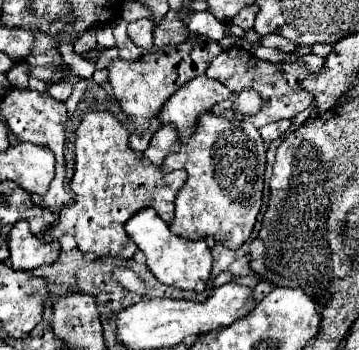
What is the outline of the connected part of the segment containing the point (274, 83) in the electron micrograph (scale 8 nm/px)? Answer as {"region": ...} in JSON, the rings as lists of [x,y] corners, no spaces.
{"region":[[[232,46],[228,50],[224,50],[222,54],[218,54],[218,58],[212,60],[212,64],[208,66],[206,70],[206,76],[208,78],[214,78],[218,82],[222,82],[226,88],[232,90],[232,96],[226,100],[226,102],[220,102],[214,106],[214,114],[216,116],[222,116],[222,118],[228,118],[232,120],[236,114],[232,112],[232,102],[236,98],[238,92],[242,92],[246,86],[252,86],[260,92],[262,100],[264,100],[264,106],[262,110],[256,114],[256,116],[250,116],[250,122],[256,126],[256,128],[262,128],[270,122],[278,122],[282,118],[294,118],[296,114],[300,114],[302,110],[306,110],[314,98],[310,92],[304,92],[300,88],[302,80],[312,74],[312,72],[318,72],[322,68],[322,62],[324,58],[316,56],[316,54],[308,54],[308,56],[302,56],[298,58],[296,62],[290,62],[290,64],[272,64],[272,62],[264,62],[264,60],[258,60],[254,54],[250,54],[248,50],[244,48],[238,48],[238,46]]]}

